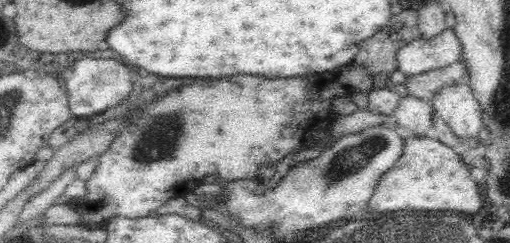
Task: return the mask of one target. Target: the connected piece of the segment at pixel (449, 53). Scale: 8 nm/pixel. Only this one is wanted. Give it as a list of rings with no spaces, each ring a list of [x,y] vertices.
[[[451,28],[434,37],[419,37],[397,52],[397,69],[406,76],[421,74],[459,61],[462,53],[460,40]]]

